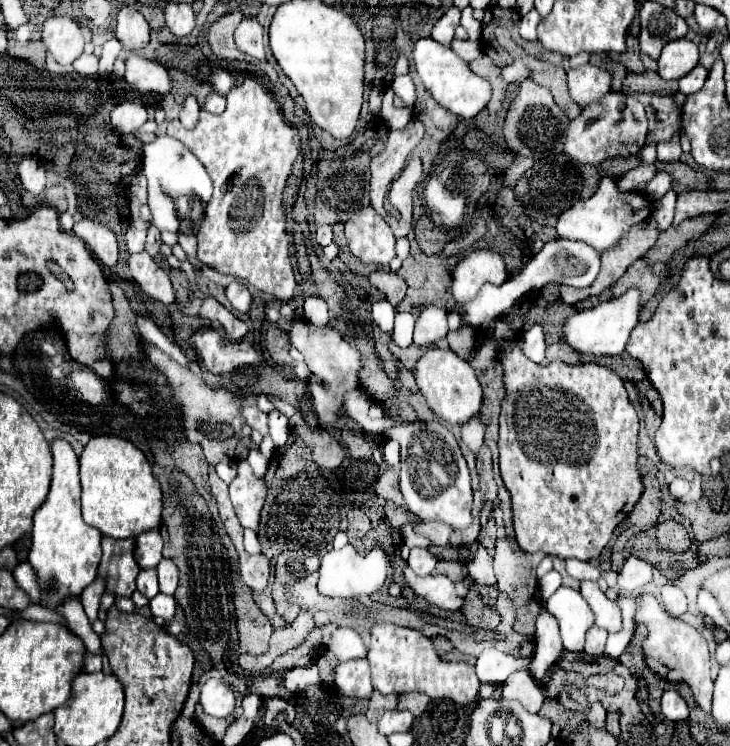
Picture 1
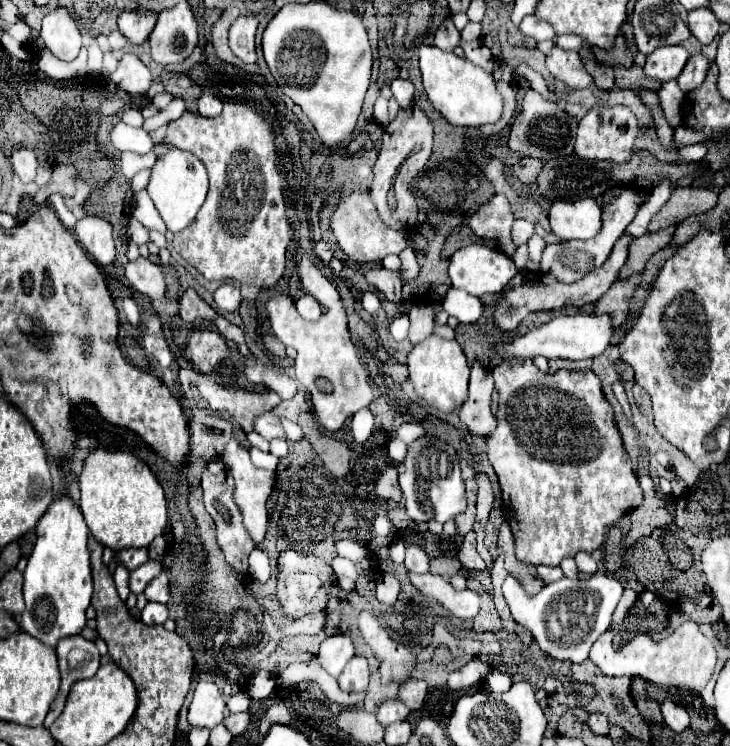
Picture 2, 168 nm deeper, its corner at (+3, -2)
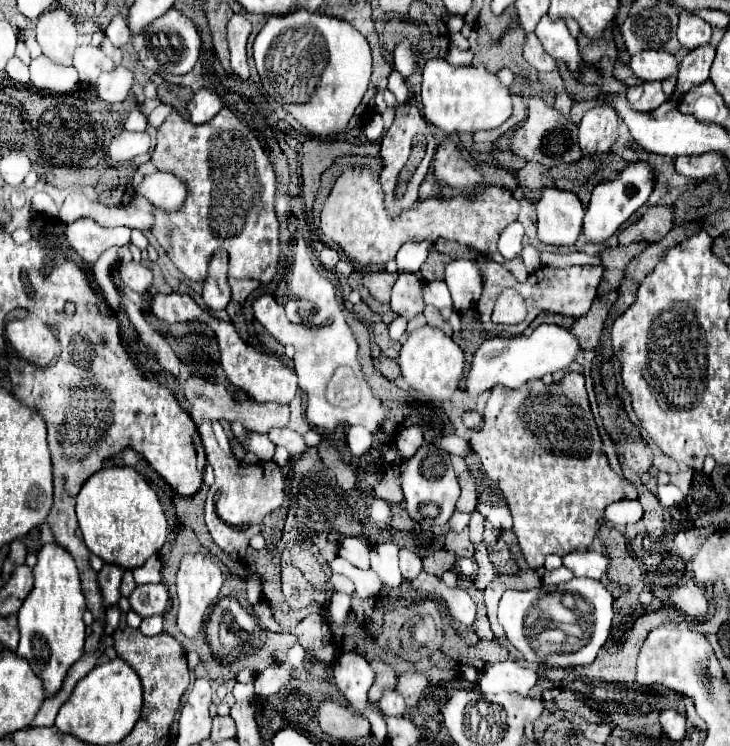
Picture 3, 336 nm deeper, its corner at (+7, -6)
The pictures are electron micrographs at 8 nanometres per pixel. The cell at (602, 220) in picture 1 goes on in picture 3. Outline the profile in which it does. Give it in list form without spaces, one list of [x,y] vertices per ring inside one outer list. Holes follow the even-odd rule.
[[[544,189],[536,205],[538,239],[548,245],[574,245],[582,233],[586,207],[576,193],[562,189]]]

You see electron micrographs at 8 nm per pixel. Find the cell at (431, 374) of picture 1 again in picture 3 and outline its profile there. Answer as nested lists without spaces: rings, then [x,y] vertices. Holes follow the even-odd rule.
[[[426,325],[426,327],[420,327],[420,329],[412,331],[406,337],[406,341],[402,341],[402,349],[400,349],[400,355],[398,355],[398,365],[402,369],[404,381],[412,389],[424,393],[430,399],[448,401],[454,395],[454,391],[458,389],[458,383],[462,379],[462,373],[464,373],[464,353],[440,329]]]

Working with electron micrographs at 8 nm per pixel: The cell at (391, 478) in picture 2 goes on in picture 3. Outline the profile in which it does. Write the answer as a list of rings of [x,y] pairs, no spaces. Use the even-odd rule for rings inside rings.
[[[384,477],[384,479],[380,479],[378,487],[374,487],[374,489],[376,489],[376,491],[372,491],[372,495],[378,497],[378,499],[384,499],[384,501],[388,501],[388,503],[402,502],[400,479]]]

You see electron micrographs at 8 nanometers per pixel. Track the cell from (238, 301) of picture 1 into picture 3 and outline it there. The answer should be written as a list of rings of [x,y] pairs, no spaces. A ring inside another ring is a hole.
[[[222,251],[218,257],[212,257],[212,263],[210,263],[212,269],[206,277],[204,291],[202,291],[202,299],[204,299],[206,307],[214,309],[214,311],[224,311],[226,305],[230,303],[230,287],[228,287],[228,279],[226,279],[226,261],[228,261],[228,257]]]

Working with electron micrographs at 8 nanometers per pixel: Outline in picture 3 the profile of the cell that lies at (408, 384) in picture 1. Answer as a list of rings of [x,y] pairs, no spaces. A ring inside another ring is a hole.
[[[380,355],[380,357],[376,359],[376,369],[378,369],[382,375],[386,375],[386,379],[390,379],[390,381],[394,381],[396,375],[400,375],[396,367],[398,367],[398,365],[396,365],[394,359],[390,359],[390,357]]]

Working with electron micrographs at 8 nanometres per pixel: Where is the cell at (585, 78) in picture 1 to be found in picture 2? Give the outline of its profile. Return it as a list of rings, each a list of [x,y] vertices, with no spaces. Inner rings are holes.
[[[554,45],[552,51],[546,55],[546,67],[556,79],[564,81],[570,89],[592,85],[592,77],[586,73],[584,63],[576,51],[566,51]]]

